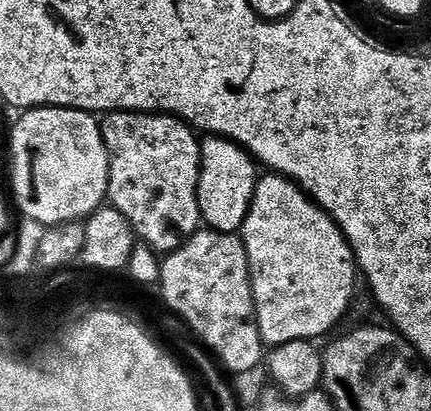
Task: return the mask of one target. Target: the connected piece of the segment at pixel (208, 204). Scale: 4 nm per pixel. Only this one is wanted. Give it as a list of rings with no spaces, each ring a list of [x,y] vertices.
[[[207,136],[202,141],[199,157],[199,214],[202,223],[216,232],[238,233],[249,214],[257,183],[256,161],[246,148],[224,136]]]

